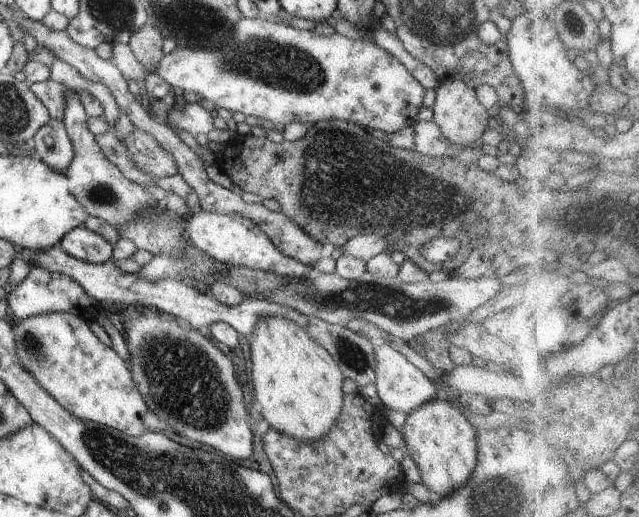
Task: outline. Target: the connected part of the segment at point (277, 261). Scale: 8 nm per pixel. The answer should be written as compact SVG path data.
M201 208L185 218L183 226L184 234L191 244L224 266L245 266L296 278L305 278L307 273L313 273L313 267L287 257L279 251L278 245L273 244L271 238L263 233L257 222L240 213L218 214Z

